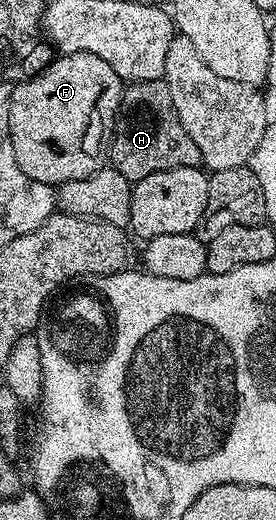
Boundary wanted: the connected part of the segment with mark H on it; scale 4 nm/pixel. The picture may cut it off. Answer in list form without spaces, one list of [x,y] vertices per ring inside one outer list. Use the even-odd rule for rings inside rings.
[[[164,79],[138,80],[124,85],[119,115],[107,144],[107,160],[130,182],[147,178],[147,174],[159,170],[202,167],[199,146],[195,146],[191,134],[183,130],[183,122],[179,122],[175,102],[171,102],[171,90]]]

